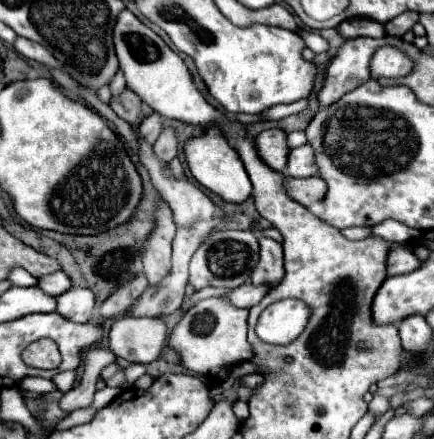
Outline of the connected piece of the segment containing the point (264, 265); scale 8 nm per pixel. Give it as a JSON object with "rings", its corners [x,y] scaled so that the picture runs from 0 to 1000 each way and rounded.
{"rings":[[[597,542],[597,560],[601,560],[601,583],[597,597],[578,624],[583,647],[643,647],[657,615],[652,615],[652,565],[643,551],[624,547],[624,542]]]}

